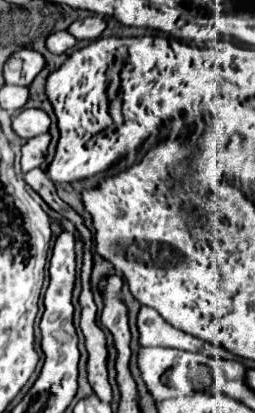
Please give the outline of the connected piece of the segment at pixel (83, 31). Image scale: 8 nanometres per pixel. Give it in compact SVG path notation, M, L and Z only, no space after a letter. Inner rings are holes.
M87 16L85 20L73 22L67 32L71 32L77 40L95 40L105 30L105 20L101 16Z

